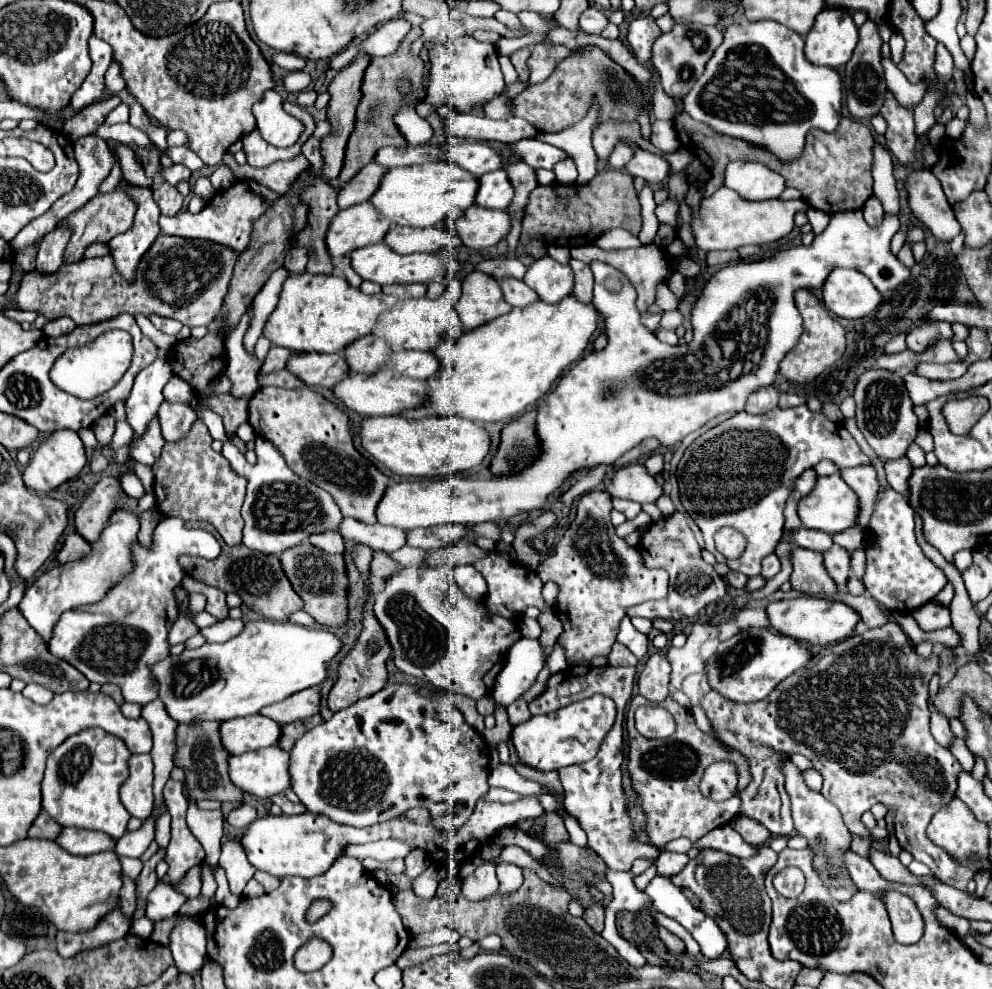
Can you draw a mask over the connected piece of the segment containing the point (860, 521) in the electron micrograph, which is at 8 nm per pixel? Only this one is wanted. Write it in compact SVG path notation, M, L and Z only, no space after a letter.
M865 465L865 467L855 467L855 469L845 469L845 471L839 471L839 475L855 491L855 495L859 499L857 525L867 527L869 517L873 513L875 497L877 497L877 491L879 491L879 479L877 479L875 467Z

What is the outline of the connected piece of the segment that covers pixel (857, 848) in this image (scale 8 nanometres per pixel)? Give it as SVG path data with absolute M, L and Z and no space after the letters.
M851 833L851 849L853 849L857 855L869 857L869 847L871 847L869 839L863 839L863 837L857 837L857 835Z

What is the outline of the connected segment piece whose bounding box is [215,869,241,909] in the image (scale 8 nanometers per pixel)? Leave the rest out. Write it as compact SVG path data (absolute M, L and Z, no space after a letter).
M219 869L219 873L217 873L215 879L217 879L217 883L219 883L219 889L217 889L217 893L215 893L215 901L217 901L219 905L227 907L227 909L235 909L235 907L239 905L241 897L235 897L235 895L229 891L229 885L227 885L227 879L225 879L223 869Z

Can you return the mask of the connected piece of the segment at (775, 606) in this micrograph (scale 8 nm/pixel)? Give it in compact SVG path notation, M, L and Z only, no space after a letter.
M797 597L797 599L781 599L767 605L769 627L793 635L795 639L807 641L811 645L829 645L853 635L855 625L859 623L859 613L841 601L819 599L819 597Z

